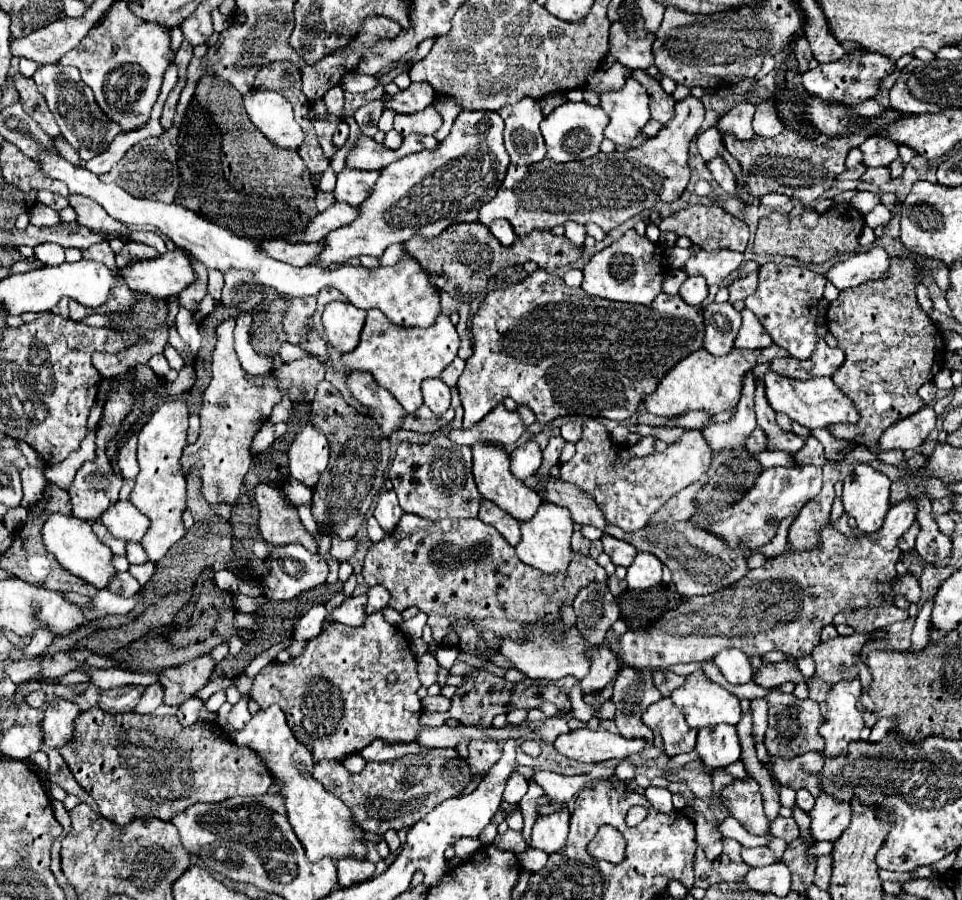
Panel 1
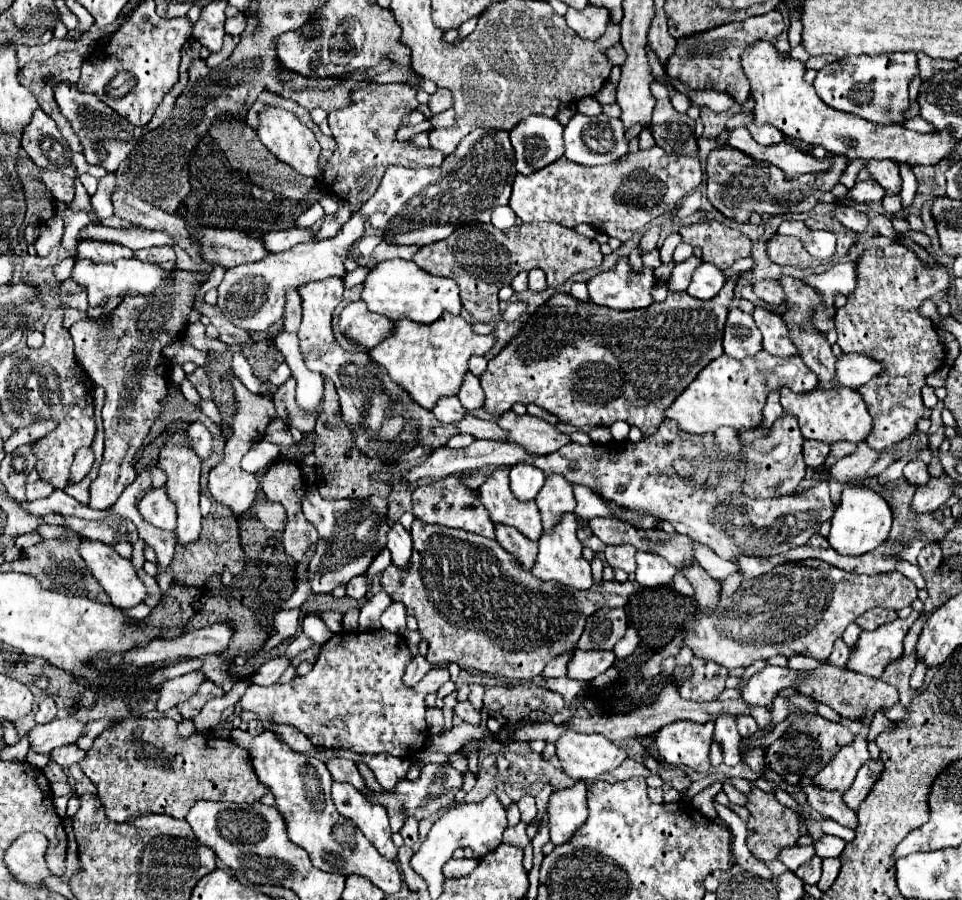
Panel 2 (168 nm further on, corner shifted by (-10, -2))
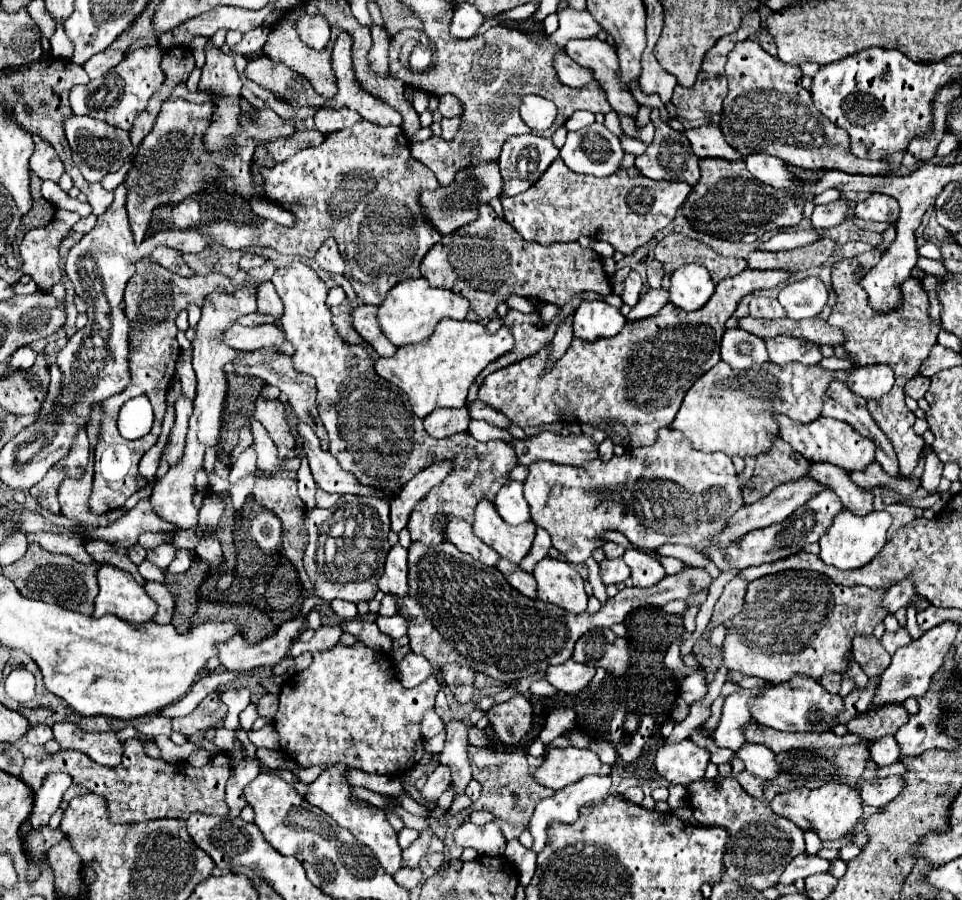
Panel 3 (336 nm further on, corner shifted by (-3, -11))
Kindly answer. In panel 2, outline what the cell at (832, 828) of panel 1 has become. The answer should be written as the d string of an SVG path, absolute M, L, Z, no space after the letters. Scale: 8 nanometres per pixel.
M871 760L869 764L865 764L865 766L859 770L859 774L857 774L857 778L855 778L855 782L853 782L853 786L843 794L845 804L847 804L851 810L859 810L859 804L867 798L867 794L871 792L873 784L879 780L881 774L883 774L883 762L881 762L881 760Z

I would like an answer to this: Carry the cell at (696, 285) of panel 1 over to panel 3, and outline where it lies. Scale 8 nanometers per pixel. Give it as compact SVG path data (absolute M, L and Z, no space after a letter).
M684 265L670 279L670 303L684 311L700 309L714 293L714 281L702 265Z

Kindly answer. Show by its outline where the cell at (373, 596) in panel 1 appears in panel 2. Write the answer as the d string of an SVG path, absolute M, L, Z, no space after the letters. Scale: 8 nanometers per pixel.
M393 602L381 616L381 626L389 632L395 632L395 634L403 634L407 630L407 614L405 614L405 608L403 604L399 602Z

